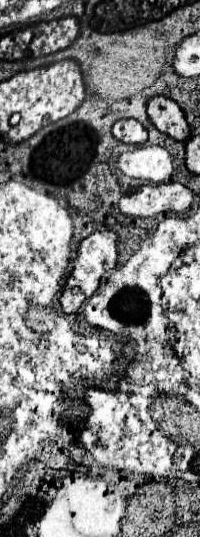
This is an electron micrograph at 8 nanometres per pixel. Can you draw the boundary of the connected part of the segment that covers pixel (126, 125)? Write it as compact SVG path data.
M121 119L121 121L117 121L113 125L113 135L123 143L133 143L133 145L143 145L149 139L147 129L137 119Z

